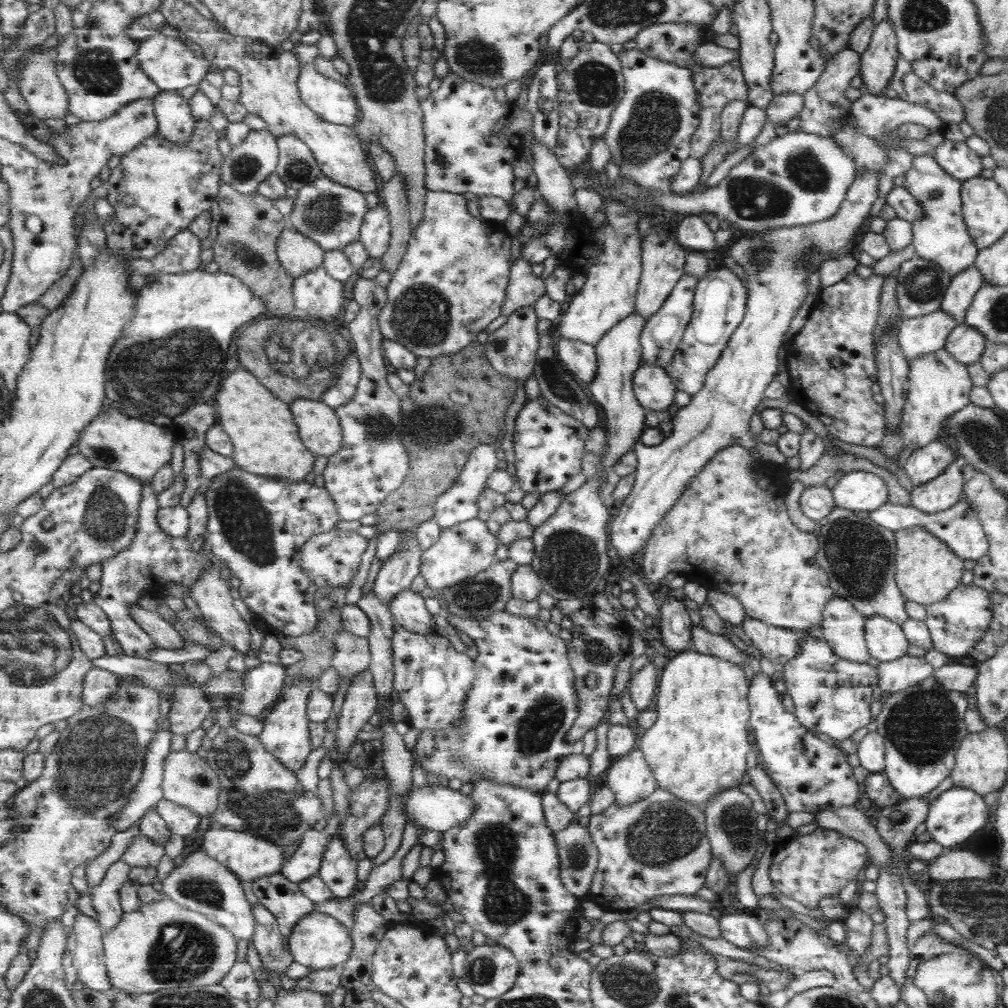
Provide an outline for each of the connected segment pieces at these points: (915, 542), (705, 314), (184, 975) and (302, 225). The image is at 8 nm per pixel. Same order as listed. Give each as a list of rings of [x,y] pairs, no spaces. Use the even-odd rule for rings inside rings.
[[[918,526],[897,530],[895,543],[895,581],[908,601],[924,606],[941,602],[940,600],[944,600],[961,583],[960,579],[965,571],[964,560],[928,530]]]
[[[722,267],[708,271],[699,279],[694,290],[692,323],[688,326],[684,341],[675,356],[674,362],[667,367],[679,390],[697,394],[705,387],[707,376],[719,361],[727,344],[747,315],[748,283]]]
[[[170,898],[152,904],[143,902],[138,912],[125,912],[116,929],[104,935],[111,981],[115,988],[128,994],[223,983],[237,964],[239,940],[208,915],[190,910]]]
[[[322,174],[316,182],[308,184],[296,193],[297,202],[292,213],[291,226],[312,237],[322,248],[344,250],[350,244],[358,242],[363,236],[363,226],[368,212],[366,193],[360,189],[338,184],[332,177]]]

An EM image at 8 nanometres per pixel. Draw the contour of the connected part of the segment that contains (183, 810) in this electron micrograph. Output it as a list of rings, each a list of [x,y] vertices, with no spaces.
[[[164,797],[158,804],[159,814],[168,822],[169,828],[176,834],[187,836],[196,834],[204,818],[190,808],[181,806]]]

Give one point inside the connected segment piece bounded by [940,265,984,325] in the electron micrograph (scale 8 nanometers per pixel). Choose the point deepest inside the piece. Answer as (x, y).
(958, 295)

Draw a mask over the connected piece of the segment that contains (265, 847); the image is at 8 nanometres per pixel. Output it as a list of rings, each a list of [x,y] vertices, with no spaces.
[[[213,820],[210,830],[204,836],[202,850],[221,864],[227,865],[227,868],[235,873],[244,884],[252,884],[256,880],[282,873],[285,868],[284,864],[287,863],[286,856],[284,856],[285,850],[275,842],[255,836],[254,833],[228,829],[215,820]]]

